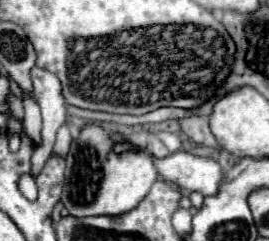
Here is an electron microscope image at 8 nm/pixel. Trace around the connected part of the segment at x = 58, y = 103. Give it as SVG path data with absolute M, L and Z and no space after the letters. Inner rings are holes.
M33 68L31 70L31 80L33 80L33 98L37 100L43 116L43 142L39 148L35 148L35 154L31 158L33 162L33 176L41 172L45 166L47 158L51 156L53 144L55 144L55 134L59 126L65 122L67 114L67 104L63 98L61 82L59 78L43 68Z

